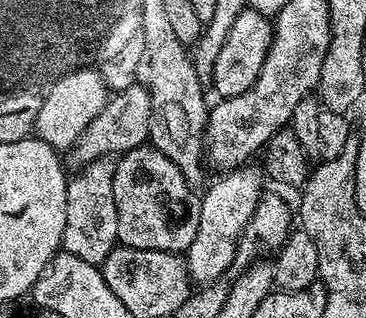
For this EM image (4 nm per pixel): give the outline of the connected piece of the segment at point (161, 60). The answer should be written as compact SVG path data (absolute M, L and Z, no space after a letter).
M163 26L145 28L144 33L144 49L135 60L135 80L147 86L150 95L150 144L155 149L160 149L166 159L176 164L189 185L199 186L199 181L204 177L206 130L210 108L209 102L204 102L205 86L195 73L186 47L173 37L168 37Z

